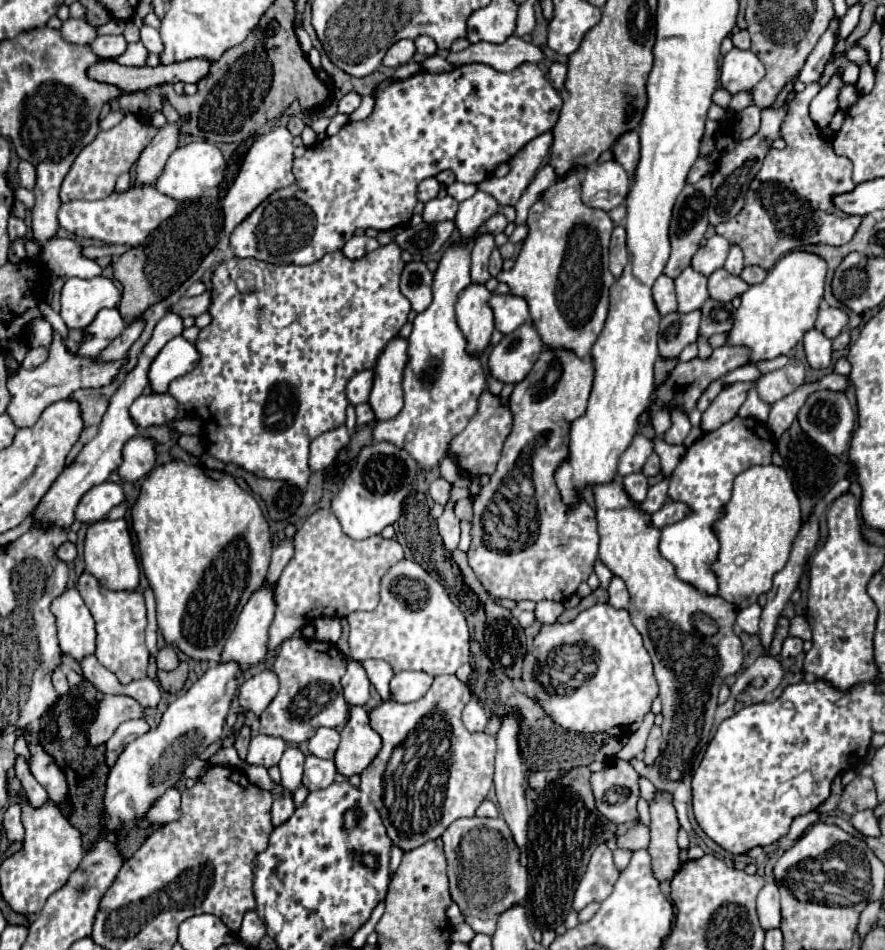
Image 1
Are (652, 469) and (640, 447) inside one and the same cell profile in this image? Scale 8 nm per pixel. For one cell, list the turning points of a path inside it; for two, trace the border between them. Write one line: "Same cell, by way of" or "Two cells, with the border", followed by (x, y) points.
Two cells, with the border (642, 472), (643, 465), (645, 465), (645, 463), (647, 462), (649, 455), (651, 455), (651, 453), (654, 452)

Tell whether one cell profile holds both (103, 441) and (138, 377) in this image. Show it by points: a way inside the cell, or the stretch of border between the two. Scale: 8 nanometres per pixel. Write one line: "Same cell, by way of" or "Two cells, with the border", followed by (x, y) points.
Same cell, by way of (113, 416)

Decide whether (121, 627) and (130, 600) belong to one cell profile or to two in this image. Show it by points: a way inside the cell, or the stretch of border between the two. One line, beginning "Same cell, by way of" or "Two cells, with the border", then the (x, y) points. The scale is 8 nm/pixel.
Same cell, by way of (116, 614)

